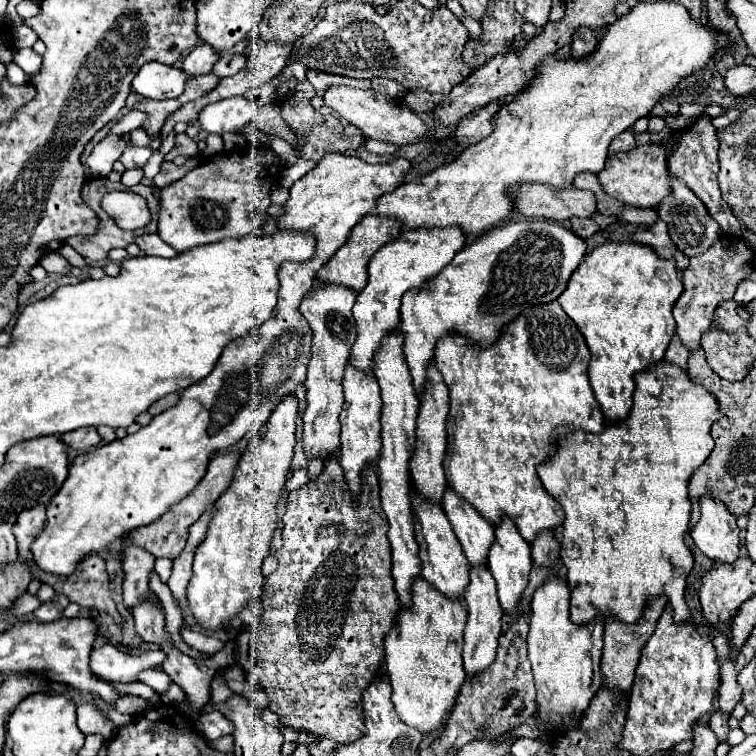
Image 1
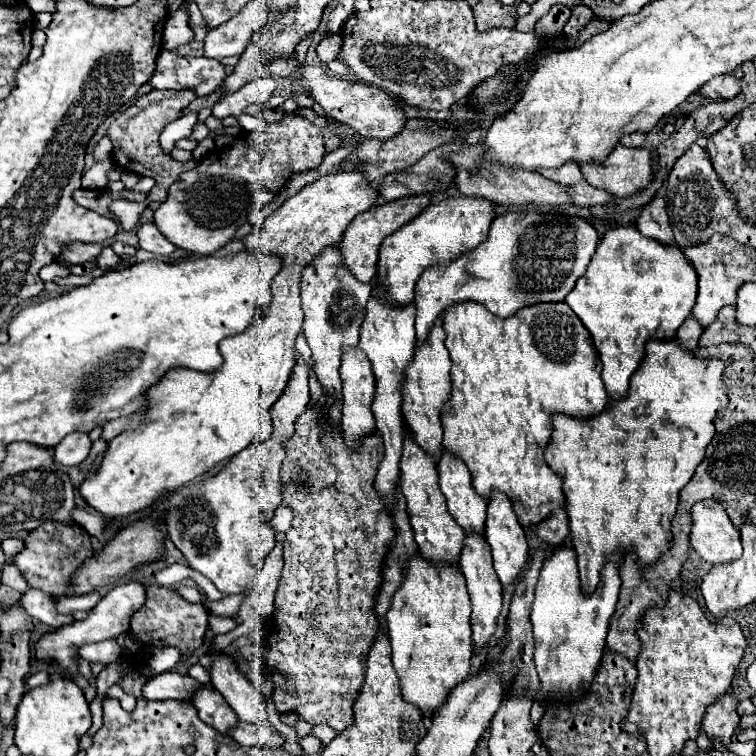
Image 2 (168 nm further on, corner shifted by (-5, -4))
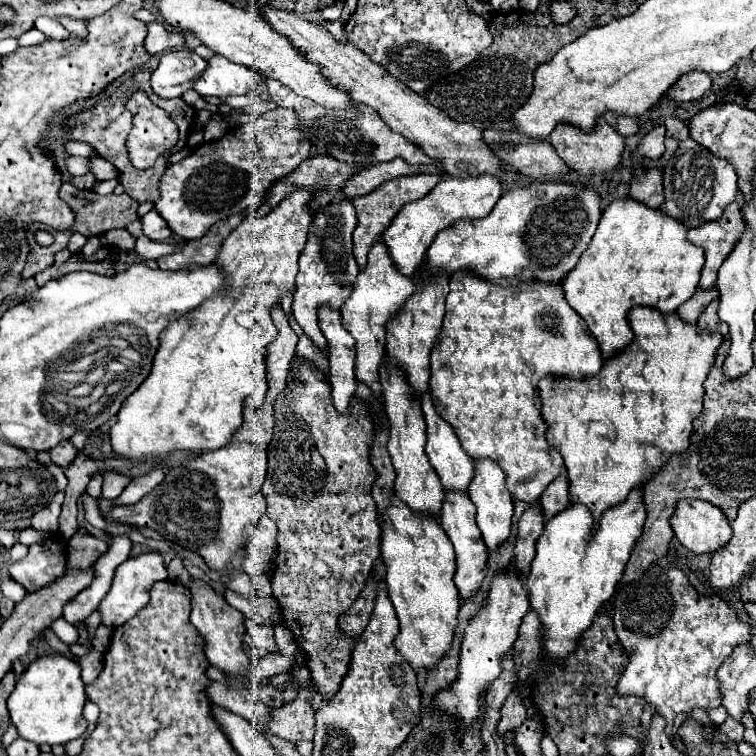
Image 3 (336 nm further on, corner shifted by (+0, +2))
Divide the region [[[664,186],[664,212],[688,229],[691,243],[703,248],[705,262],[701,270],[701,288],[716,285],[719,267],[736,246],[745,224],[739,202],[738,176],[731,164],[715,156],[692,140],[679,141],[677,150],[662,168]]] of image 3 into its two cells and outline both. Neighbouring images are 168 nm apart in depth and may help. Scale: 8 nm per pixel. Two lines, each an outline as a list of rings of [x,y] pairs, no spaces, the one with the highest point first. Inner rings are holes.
[[[692,140],[679,141],[677,150],[662,168],[664,186],[664,212],[687,229],[696,228],[704,222],[719,220],[727,205],[738,200],[738,176],[731,164],[715,156]]]
[[[736,200],[725,207],[719,220],[704,222],[701,226],[688,229],[689,241],[704,250],[705,262],[699,283],[701,288],[716,285],[719,267],[735,248],[744,226],[741,202]]]

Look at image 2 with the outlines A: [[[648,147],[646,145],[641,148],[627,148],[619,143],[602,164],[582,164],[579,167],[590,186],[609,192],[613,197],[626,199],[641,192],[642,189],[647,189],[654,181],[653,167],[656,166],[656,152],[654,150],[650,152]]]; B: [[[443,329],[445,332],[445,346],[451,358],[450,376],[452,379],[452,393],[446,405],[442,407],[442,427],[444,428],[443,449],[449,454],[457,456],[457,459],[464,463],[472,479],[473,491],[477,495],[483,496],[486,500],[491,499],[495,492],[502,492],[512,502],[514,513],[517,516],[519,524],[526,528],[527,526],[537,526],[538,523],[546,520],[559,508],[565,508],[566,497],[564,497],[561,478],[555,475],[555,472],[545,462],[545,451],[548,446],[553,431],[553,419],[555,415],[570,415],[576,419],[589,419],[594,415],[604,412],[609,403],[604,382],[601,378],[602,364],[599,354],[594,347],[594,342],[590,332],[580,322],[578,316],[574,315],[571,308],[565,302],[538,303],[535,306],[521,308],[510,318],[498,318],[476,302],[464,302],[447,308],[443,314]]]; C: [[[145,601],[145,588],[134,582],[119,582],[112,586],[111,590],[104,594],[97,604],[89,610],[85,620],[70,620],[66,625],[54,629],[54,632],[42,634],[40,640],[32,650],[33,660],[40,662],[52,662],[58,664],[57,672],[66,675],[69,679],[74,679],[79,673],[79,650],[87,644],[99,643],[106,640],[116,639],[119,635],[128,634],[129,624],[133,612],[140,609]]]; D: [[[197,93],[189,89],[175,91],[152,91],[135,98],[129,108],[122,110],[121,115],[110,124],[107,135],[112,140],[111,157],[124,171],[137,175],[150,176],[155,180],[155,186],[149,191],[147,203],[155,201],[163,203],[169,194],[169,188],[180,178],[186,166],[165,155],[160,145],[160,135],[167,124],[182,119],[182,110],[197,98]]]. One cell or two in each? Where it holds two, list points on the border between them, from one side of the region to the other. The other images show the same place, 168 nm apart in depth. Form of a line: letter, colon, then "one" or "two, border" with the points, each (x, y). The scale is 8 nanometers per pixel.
A: one
B: one
C: one
D: one

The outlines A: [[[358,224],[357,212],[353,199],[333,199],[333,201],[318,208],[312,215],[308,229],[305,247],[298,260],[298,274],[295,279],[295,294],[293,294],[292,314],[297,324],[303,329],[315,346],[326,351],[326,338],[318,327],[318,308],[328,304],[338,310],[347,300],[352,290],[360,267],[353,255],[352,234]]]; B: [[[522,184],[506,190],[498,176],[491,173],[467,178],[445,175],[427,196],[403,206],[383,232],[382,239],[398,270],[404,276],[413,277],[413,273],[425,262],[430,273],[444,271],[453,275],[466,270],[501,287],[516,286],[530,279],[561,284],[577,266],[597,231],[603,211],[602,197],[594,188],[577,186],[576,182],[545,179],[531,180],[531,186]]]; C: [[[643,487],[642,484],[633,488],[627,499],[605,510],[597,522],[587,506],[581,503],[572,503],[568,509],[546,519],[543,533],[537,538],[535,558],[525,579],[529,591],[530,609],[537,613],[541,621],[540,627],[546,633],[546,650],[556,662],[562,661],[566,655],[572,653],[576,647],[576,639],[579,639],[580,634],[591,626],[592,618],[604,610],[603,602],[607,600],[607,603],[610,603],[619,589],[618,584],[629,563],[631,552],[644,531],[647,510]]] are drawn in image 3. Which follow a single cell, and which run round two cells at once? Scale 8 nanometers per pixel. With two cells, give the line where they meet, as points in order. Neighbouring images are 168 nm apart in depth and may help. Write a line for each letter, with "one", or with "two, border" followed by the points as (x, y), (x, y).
A: one
B: two, border (505, 189), (485, 216), (459, 219), (443, 228), (427, 248), (425, 261)
C: one

